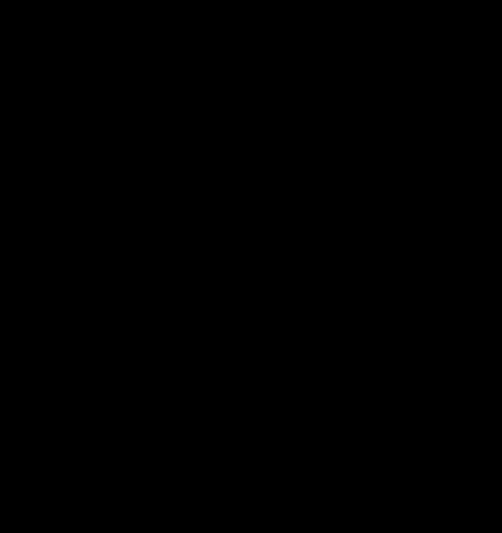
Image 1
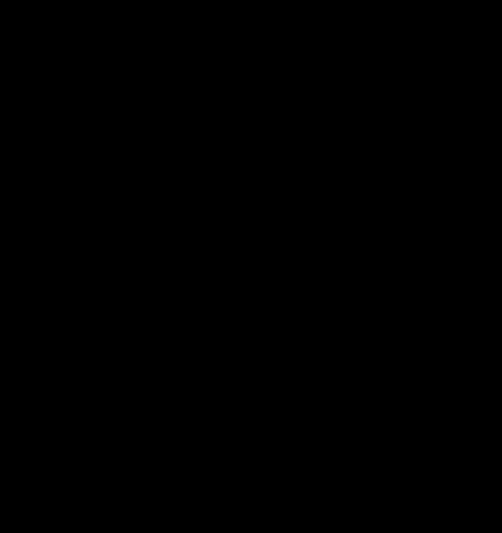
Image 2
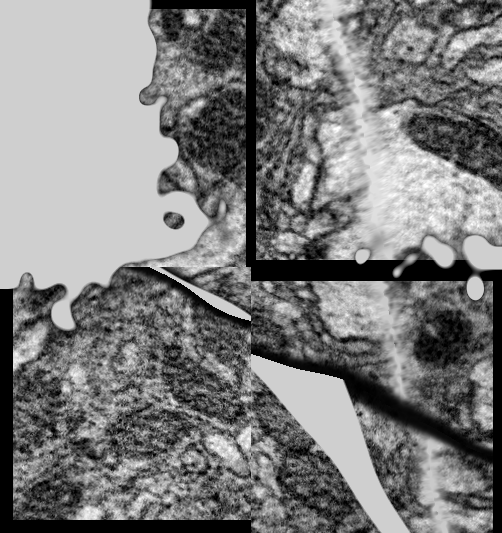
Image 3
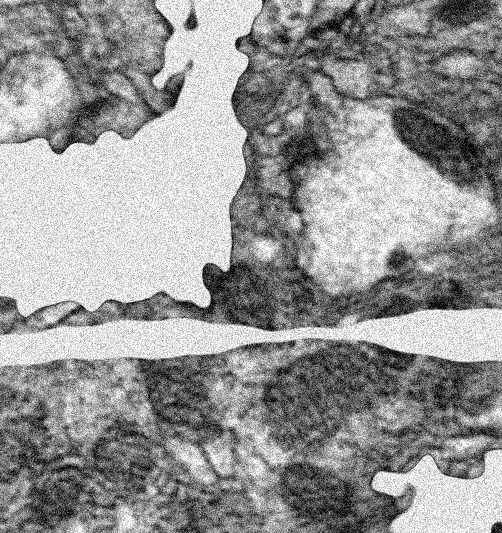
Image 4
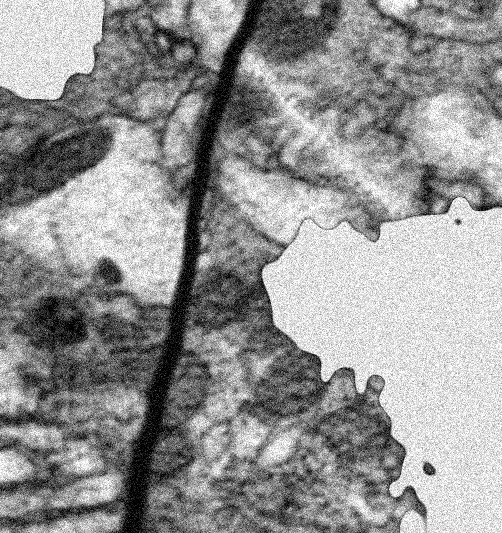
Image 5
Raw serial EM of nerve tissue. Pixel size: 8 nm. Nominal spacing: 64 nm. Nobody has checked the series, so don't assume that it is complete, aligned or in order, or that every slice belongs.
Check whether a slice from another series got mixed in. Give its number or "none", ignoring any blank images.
none

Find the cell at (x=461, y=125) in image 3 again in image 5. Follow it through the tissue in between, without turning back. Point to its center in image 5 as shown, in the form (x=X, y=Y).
(x=90, y=202)

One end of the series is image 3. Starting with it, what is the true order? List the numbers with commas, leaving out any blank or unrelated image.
3, 5, 4

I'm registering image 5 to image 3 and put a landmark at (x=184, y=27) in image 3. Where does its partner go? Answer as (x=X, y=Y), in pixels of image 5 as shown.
(x=318, y=18)

